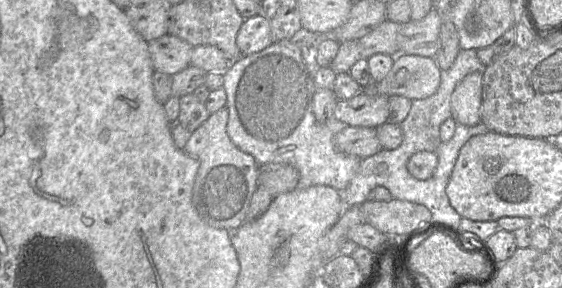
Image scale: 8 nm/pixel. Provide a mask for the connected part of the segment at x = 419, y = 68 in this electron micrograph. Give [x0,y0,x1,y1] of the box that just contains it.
[377,53,441,100]

